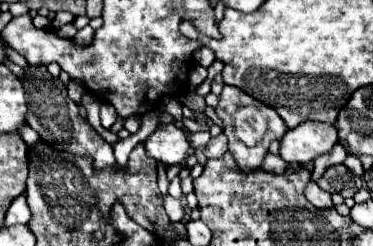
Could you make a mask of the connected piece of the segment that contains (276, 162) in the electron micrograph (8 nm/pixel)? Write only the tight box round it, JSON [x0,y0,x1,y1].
[261,153,289,173]

